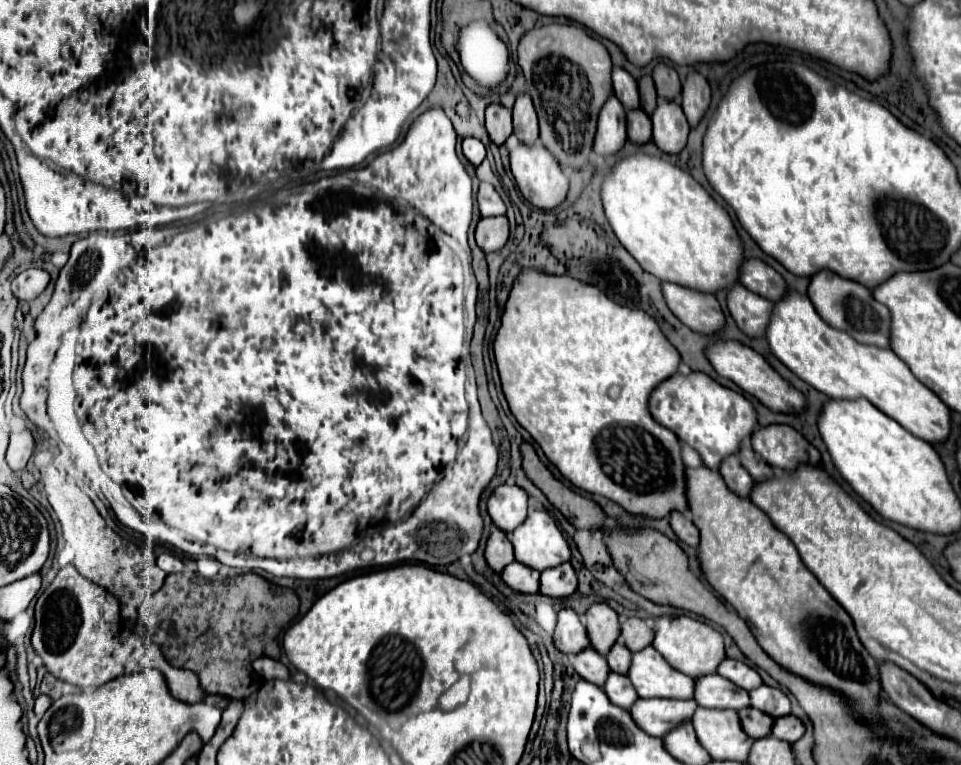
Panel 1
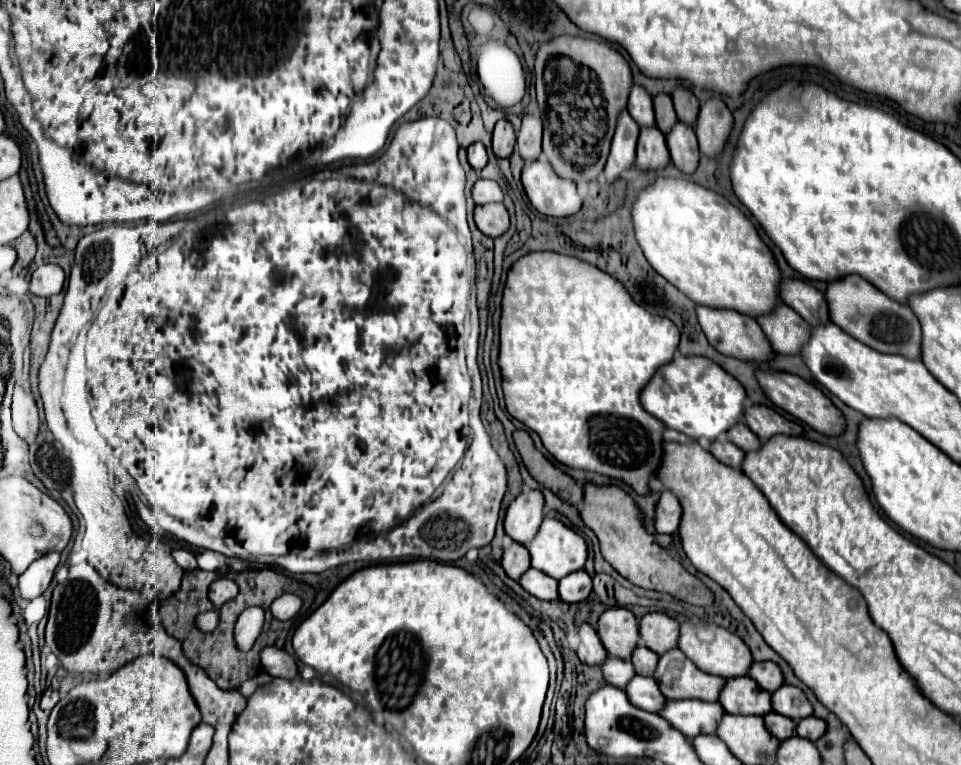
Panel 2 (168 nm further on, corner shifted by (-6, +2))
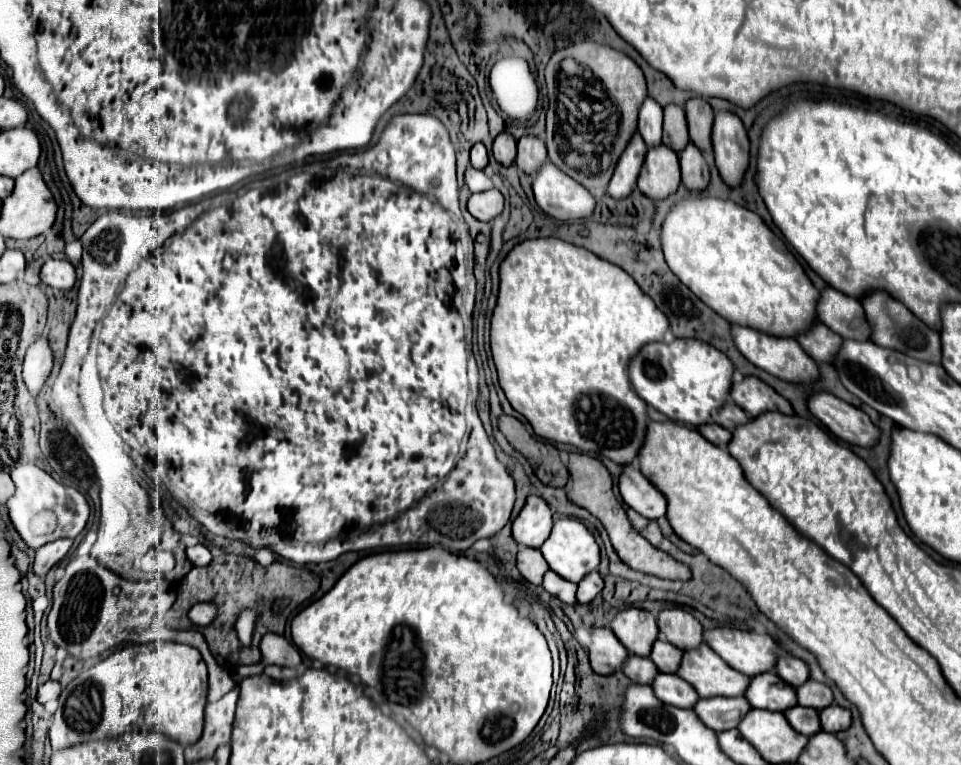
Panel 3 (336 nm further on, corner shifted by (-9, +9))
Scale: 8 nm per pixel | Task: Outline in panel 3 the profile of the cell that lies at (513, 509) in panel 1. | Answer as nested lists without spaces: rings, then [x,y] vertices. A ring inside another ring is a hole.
[[[537,495],[527,497],[525,507],[513,521],[513,539],[523,547],[539,549],[551,535],[551,529],[553,519],[549,505]]]

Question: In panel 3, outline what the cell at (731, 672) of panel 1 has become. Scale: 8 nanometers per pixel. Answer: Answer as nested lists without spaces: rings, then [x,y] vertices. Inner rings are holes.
[[[781,655],[777,661],[777,667],[775,667],[775,673],[783,681],[791,683],[793,687],[799,687],[801,683],[805,683],[809,679],[809,665],[797,657]]]

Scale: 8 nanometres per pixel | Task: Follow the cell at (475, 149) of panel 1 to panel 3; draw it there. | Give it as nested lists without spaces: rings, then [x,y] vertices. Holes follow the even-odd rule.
[[[475,143],[471,149],[471,165],[475,169],[485,169],[487,167],[487,149],[483,143]]]

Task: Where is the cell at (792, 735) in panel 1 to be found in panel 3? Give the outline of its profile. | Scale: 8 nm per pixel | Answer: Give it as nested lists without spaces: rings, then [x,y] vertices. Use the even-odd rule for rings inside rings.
[[[829,705],[821,711],[821,723],[823,723],[823,729],[829,733],[843,731],[851,725],[851,711],[839,705]]]

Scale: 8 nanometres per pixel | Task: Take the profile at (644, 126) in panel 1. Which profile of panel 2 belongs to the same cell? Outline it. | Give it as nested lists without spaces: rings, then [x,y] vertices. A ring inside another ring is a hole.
[[[656,126],[640,128],[638,138],[638,158],[636,164],[640,170],[656,170],[666,166],[670,160],[664,134]]]

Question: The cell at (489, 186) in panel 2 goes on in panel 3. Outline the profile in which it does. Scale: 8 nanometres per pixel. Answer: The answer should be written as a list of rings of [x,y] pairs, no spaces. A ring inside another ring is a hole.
[[[469,167],[469,169],[465,171],[465,183],[467,183],[467,187],[469,187],[471,193],[487,191],[487,189],[493,187],[491,179],[489,179],[483,171],[477,171],[477,169],[473,169],[473,167]]]

